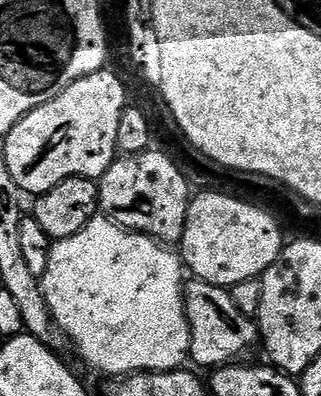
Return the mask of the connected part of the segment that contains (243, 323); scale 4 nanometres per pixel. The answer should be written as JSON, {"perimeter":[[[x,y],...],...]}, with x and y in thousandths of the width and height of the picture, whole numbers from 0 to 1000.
{"perimeter":[[[598,702],[573,720],[573,780],[592,823],[595,917],[626,919],[645,934],[688,929],[695,919],[745,912],[769,879],[801,876],[804,818],[788,801],[754,793],[729,763],[720,735],[654,712]]]}

